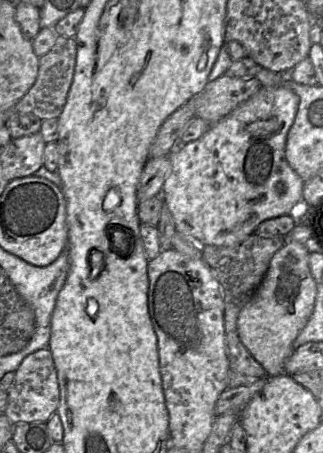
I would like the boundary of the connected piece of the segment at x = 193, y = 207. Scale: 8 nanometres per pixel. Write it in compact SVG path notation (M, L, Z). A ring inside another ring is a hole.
M262 87L197 140L178 145L168 155L171 171L161 197L170 210L176 232L194 239L201 246L237 246L265 220L288 215L302 198L304 181L285 158L285 143L298 110L299 97L288 87Z

